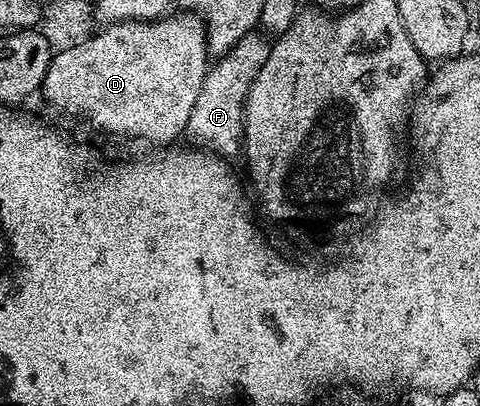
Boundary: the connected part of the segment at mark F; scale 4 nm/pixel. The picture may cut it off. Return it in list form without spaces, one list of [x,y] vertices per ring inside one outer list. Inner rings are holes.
[[[260,33],[246,34],[227,54],[216,59],[202,82],[201,93],[193,104],[187,121],[186,135],[197,141],[194,143],[211,149],[225,158],[239,154],[243,139],[243,108],[249,88],[268,59],[270,45]]]

